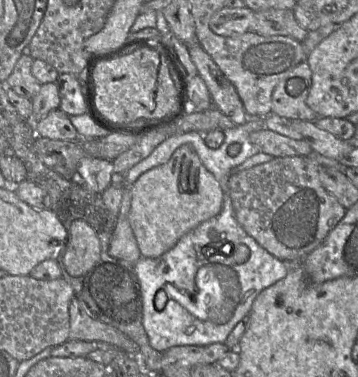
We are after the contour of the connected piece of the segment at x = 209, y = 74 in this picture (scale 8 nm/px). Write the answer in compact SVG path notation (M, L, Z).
M187 45L187 47L198 75L209 90L213 107L228 116L236 125L249 121L251 118L246 113L236 88L212 58L200 45Z

